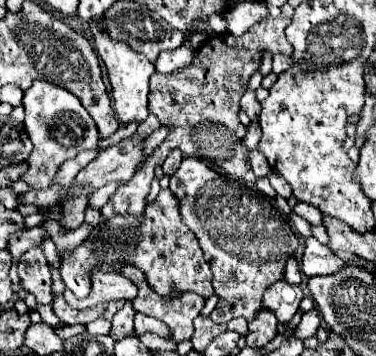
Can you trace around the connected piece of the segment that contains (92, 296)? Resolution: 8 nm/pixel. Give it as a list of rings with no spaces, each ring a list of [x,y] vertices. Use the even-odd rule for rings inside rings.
[[[101,270],[93,272],[91,292],[87,298],[83,298],[83,300],[75,298],[69,288],[65,288],[65,292],[63,292],[67,304],[77,310],[83,310],[83,308],[89,308],[89,306],[95,306],[101,302],[109,302],[109,300],[131,300],[131,298],[135,298],[135,294],[137,294],[137,286],[131,280],[127,280],[121,274],[109,274],[109,272],[101,272]]]

